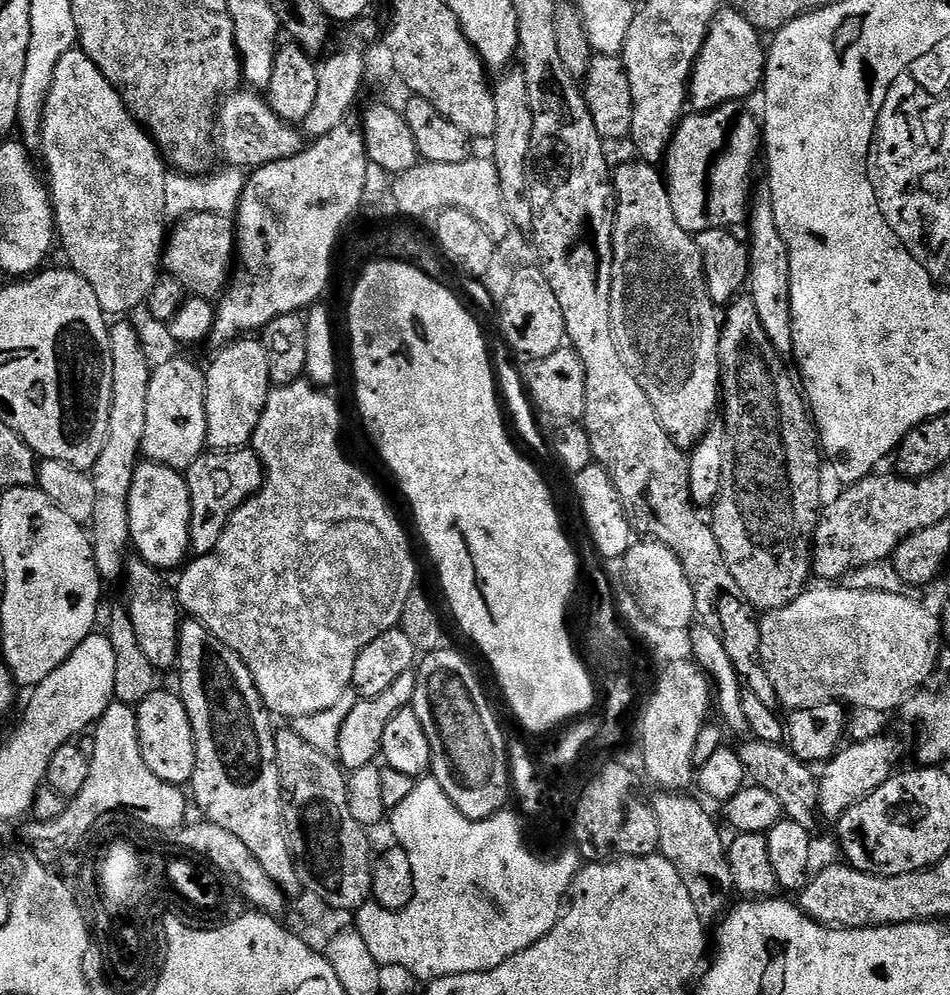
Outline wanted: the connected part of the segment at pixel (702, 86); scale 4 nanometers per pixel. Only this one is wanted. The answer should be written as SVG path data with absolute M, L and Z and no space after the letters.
M729 7L716 13L706 42L698 54L695 66L692 68L692 79L688 81L688 104L693 113L712 112L715 108L721 108L723 104L744 102L747 101L747 96L752 96L755 92L757 95L761 91L768 54L765 41L763 44L760 40L763 40L762 34L742 13Z

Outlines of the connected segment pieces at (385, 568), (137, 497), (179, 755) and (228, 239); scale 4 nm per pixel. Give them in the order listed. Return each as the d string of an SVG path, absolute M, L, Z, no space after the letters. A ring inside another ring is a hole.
M304 378L295 380L293 384L273 387L268 393L266 410L262 410L262 418L254 430L250 445L252 451L264 463L264 484L259 492L250 497L228 520L218 546L214 546L210 554L196 556L193 564L189 563L179 573L180 584L175 585L181 609L191 619L204 624L206 630L214 634L214 638L218 638L230 651L236 652L242 658L242 662L254 678L264 707L276 718L313 716L322 710L333 708L352 688L354 662L358 662L358 654L362 654L362 650L366 650L366 646L370 646L370 642L374 642L378 634L386 634L399 625L406 600L417 587L416 564L412 561L412 548L408 545L408 536L404 533L399 518L392 513L391 506L384 501L383 494L376 489L375 482L344 457L344 452L340 449L340 408L328 395L327 391L317 388Z
M137 463L134 482L130 486L128 509L130 510L130 534L132 535L131 547L134 552L136 548L135 555L157 570L176 567L179 569L185 563L184 555L189 555L190 552L190 530L188 527L192 517L192 507L190 506L190 490L185 473L161 464Z
M157 690L135 705L135 709L136 729L146 766L150 766L150 770L158 774L162 782L177 786L187 785L196 769L196 735L184 701L175 691Z
M195 212L177 224L180 225L166 236L162 251L163 271L177 280L189 297L201 296L204 300L215 301L227 288L234 264L236 234L233 221L226 216Z

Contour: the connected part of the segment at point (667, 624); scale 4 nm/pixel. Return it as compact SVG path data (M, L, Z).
M642 540L633 543L624 556L625 576L629 587L637 596L643 612L660 628L666 630L689 629L696 618L694 592L686 578L681 562L672 550L656 541Z

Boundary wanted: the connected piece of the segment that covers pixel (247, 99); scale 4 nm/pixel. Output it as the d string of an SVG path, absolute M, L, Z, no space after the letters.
M237 90L219 101L214 116L214 144L219 155L220 152L224 155L225 165L241 170L255 170L279 160L294 158L306 148L301 129L278 118L267 99L252 90Z

